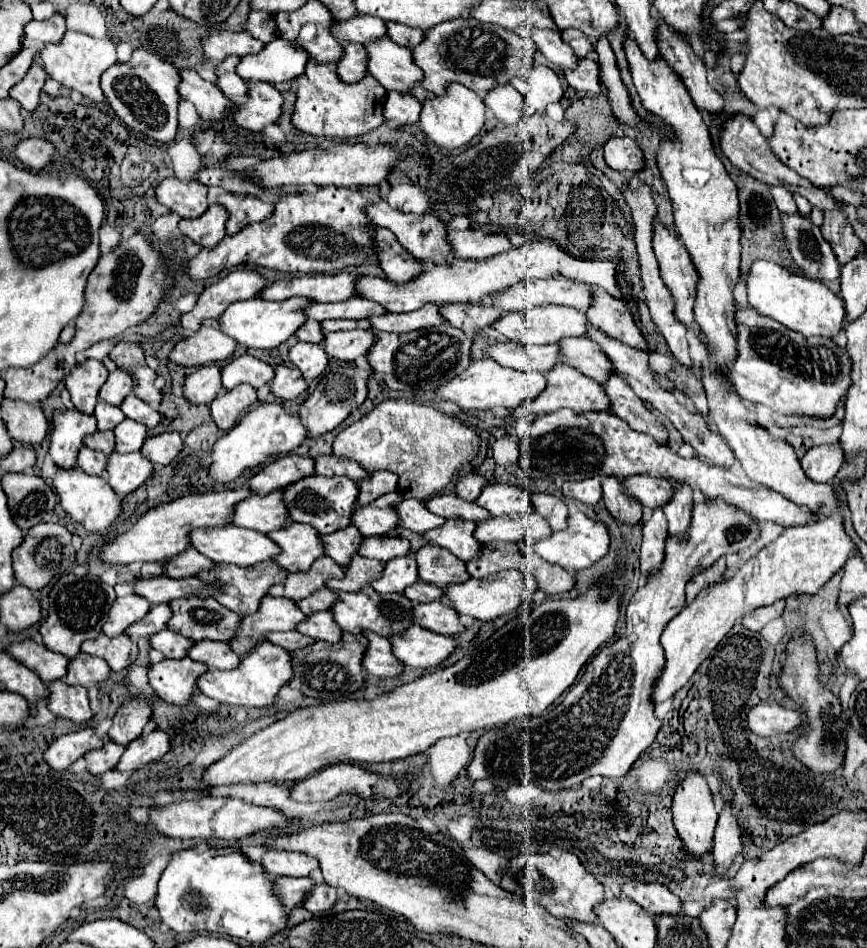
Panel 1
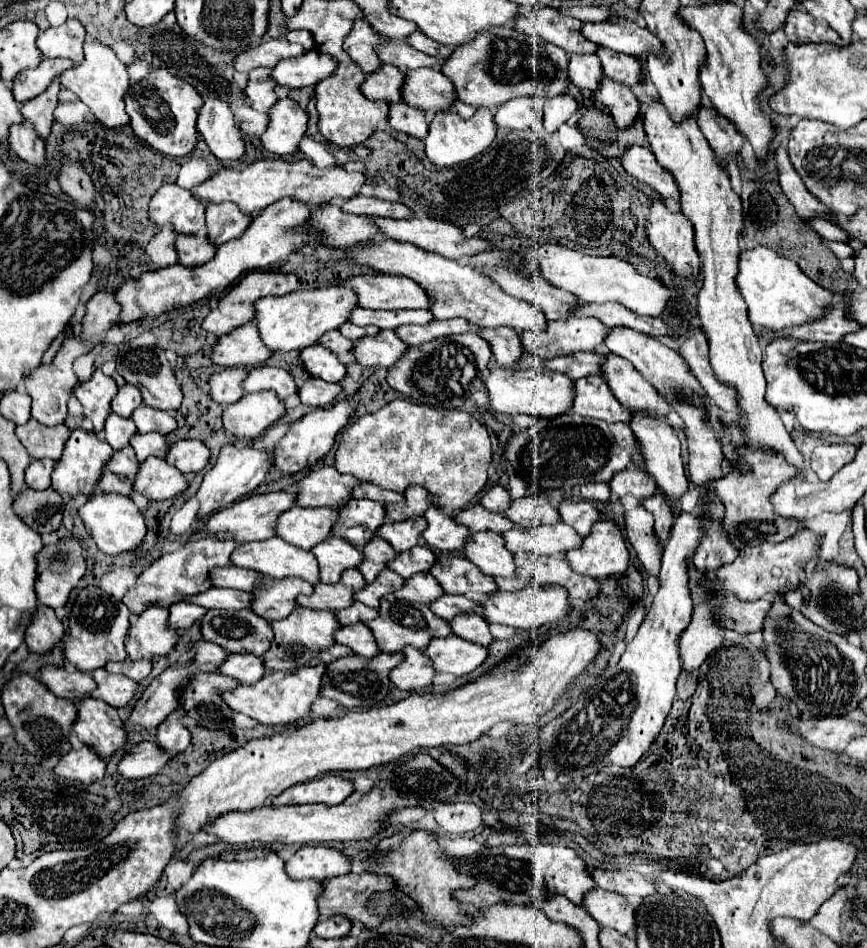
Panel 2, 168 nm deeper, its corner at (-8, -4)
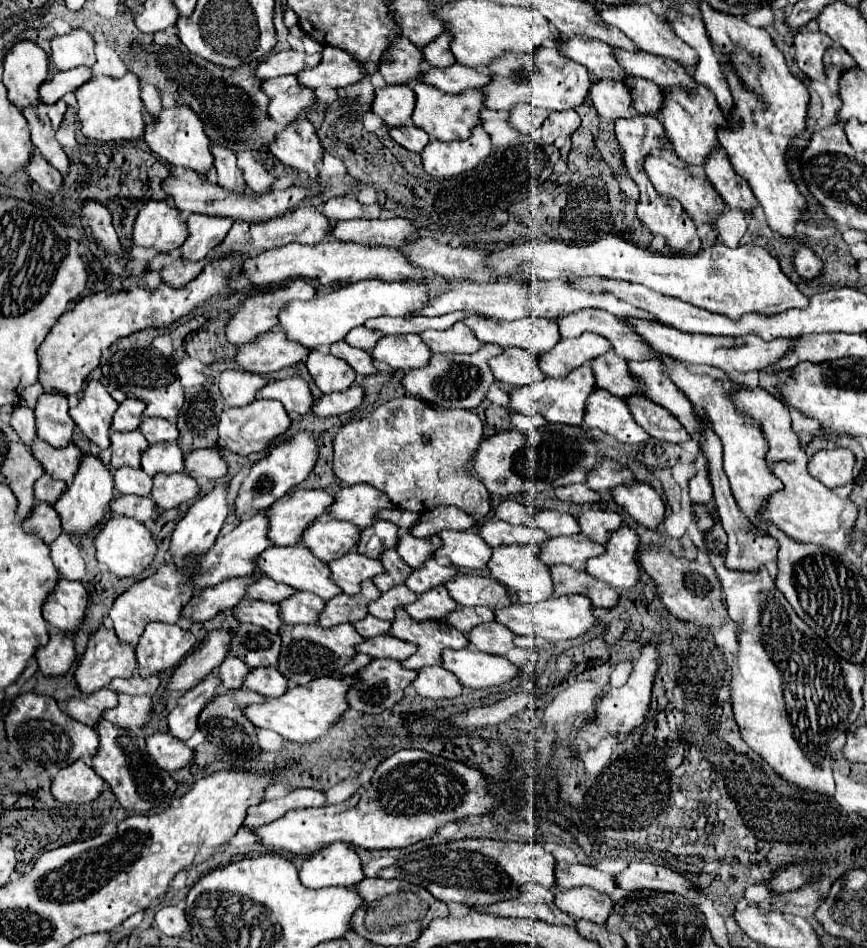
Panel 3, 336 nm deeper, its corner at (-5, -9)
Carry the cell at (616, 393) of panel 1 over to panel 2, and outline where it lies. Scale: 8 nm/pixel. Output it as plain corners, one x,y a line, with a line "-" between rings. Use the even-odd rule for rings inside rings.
635,414
633,420
631,420
631,430
633,434
637,436
637,442
641,446
641,456
645,460
645,466
647,466
647,472
655,478
655,482
663,488
663,492
677,500
689,486
689,480
685,476
685,468
683,468
683,462
681,462
681,456
679,456
679,450
681,450
681,442
677,438
677,434
673,432
671,426
667,426
665,422
657,420
657,418
649,418
649,416
641,416
641,414

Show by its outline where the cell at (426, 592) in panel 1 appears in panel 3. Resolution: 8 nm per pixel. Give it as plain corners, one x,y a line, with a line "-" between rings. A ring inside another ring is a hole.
458,605
458,611
450,611
450,615
446,615
446,621
462,633
468,633
474,625
480,625
480,623
486,623
492,619
494,619
494,611
488,607
462,607
462,605

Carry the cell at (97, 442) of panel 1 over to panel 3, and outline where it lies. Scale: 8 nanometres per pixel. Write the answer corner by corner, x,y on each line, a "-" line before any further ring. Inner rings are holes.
120,467
120,469
114,469
114,487
120,493
132,493
132,495
148,497
150,487
152,487
152,477
148,477
142,469

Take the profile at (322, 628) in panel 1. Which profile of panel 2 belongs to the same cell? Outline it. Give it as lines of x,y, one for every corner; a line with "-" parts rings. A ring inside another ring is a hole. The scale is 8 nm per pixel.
365,624
343,626
337,632
337,642
349,646
355,654
365,656
365,658
373,658
373,656
377,656
381,652
379,646
377,646
377,640
373,638
371,628
365,626

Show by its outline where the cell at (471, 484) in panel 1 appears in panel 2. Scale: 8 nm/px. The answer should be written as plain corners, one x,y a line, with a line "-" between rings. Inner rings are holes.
493,486
491,490
487,490
485,492
485,496
481,498
481,506
485,506
487,510
491,510
491,512
505,512
507,508
509,508
509,504
511,504
511,496
509,496
509,492
505,490
505,488
501,488
501,486

